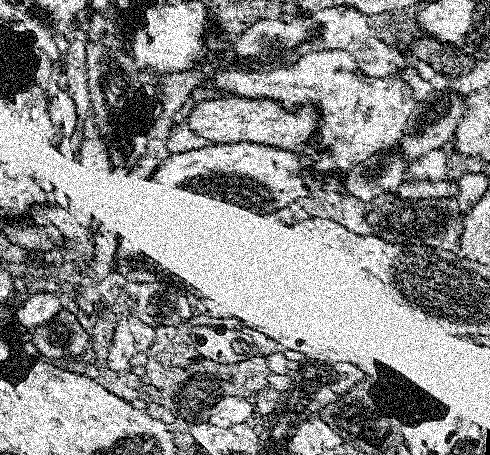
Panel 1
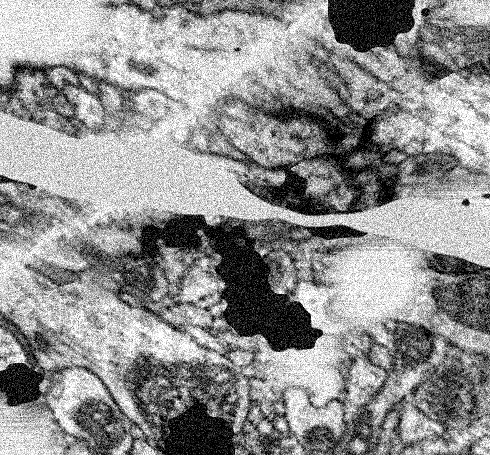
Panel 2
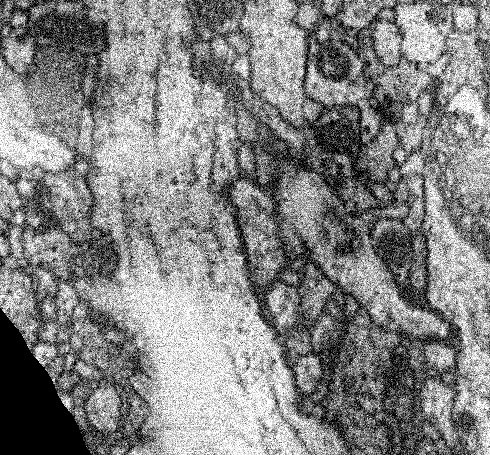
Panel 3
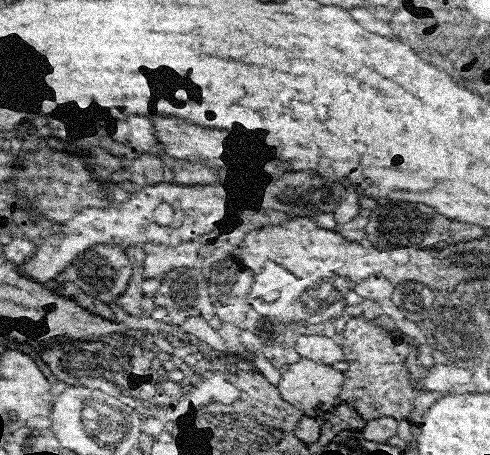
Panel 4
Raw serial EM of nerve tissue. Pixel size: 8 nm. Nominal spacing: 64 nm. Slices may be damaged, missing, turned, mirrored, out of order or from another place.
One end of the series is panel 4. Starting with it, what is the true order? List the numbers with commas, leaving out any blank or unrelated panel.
4, 3, 2, 1

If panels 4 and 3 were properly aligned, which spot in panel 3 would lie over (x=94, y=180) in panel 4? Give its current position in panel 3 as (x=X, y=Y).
(x=343, y=325)

